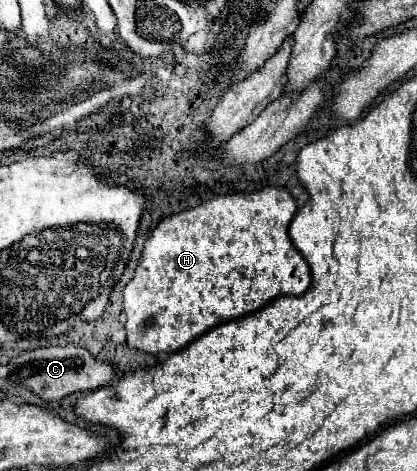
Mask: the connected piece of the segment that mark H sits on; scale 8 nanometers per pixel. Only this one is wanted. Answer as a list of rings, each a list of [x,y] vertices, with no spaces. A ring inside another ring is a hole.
[[[282,187],[214,197],[194,209],[170,215],[158,223],[142,249],[134,279],[124,289],[128,345],[150,355],[176,353],[208,329],[250,315],[282,295],[302,295],[310,287],[310,269],[288,237],[296,199]]]

